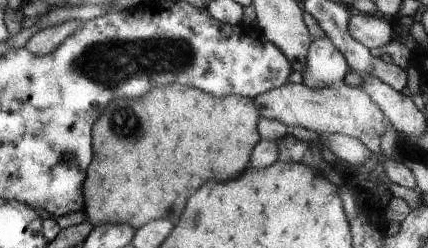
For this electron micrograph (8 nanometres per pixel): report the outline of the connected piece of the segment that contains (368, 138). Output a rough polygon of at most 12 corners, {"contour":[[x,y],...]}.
{"contour":[[290,82],[257,95],[261,117],[381,151],[389,125],[364,89]]}

